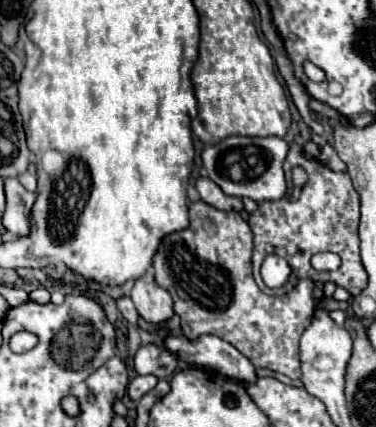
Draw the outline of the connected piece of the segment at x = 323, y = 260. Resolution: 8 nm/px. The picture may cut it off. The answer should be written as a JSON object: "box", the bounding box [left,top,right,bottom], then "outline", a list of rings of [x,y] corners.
{"box":[311,252,341,270],"outline":[[[323,252],[323,254],[315,254],[311,258],[311,266],[315,270],[337,270],[341,264],[339,256],[333,254],[333,252]]]}

